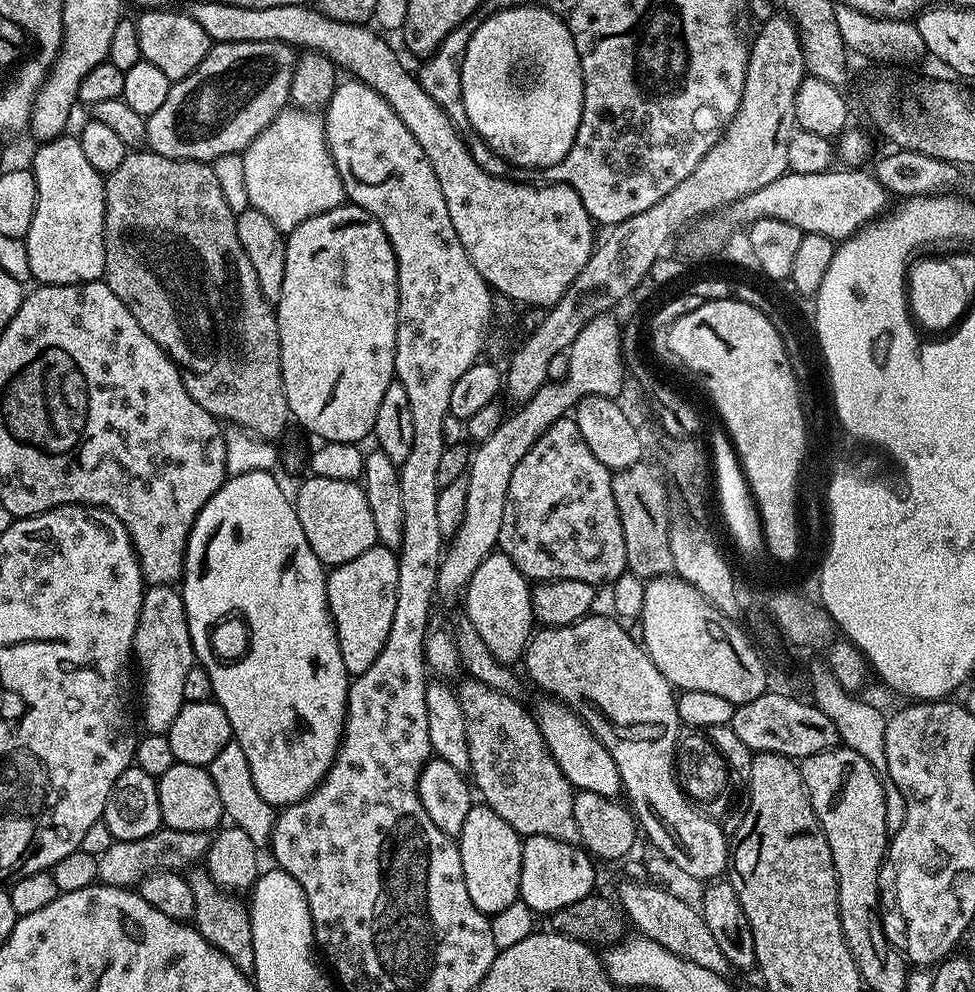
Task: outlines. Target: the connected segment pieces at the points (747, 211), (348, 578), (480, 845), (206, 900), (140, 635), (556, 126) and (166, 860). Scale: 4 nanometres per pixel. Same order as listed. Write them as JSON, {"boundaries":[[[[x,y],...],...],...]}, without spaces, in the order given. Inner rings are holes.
{"boundaries":[[[[845,167],[840,170],[844,172],[836,171],[802,174],[789,170],[774,178],[774,182],[762,186],[762,190],[754,190],[754,194],[746,194],[741,200],[734,201],[726,215],[741,225],[762,218],[778,218],[790,222],[790,226],[798,226],[800,232],[822,234],[833,242],[846,241],[887,211],[890,196],[875,175],[864,172],[865,169]]],[[[377,546],[350,558],[350,562],[337,564],[327,573],[328,608],[336,627],[342,662],[349,677],[361,676],[374,658],[382,654],[386,638],[390,638],[390,622],[394,622],[394,602],[398,602],[398,556],[393,549]]],[[[485,802],[473,803],[470,814],[466,814],[466,823],[460,831],[458,843],[466,890],[470,890],[470,900],[480,912],[495,914],[520,900],[522,836],[506,819]]],[[[192,870],[187,873],[186,879],[190,890],[194,890],[194,904],[196,914],[194,926],[210,942],[210,946],[217,948],[238,970],[245,974],[251,973],[254,966],[254,934],[252,933],[252,914],[247,903],[239,895],[225,892],[208,876],[207,871]]],[[[153,584],[145,587],[144,598],[142,600],[142,610],[140,611],[140,621],[136,631],[134,660],[138,665],[138,672],[144,675],[144,716],[142,712],[142,724],[149,733],[164,734],[178,718],[178,714],[185,706],[182,689],[186,683],[186,674],[197,663],[196,655],[190,642],[190,630],[188,629],[188,619],[184,609],[184,598],[179,587],[170,584]]],[[[521,2],[517,8],[502,8],[493,11],[491,13],[493,16],[486,17],[473,32],[470,32],[468,45],[460,63],[458,77],[460,92],[458,92],[458,99],[460,99],[464,107],[466,124],[469,124],[502,159],[509,160],[510,163],[517,164],[520,168],[545,168],[545,170],[551,170],[566,158],[570,146],[574,146],[574,138],[578,134],[578,126],[584,109],[584,75],[578,58],[578,50],[574,46],[574,38],[567,26],[564,25],[563,20],[559,16],[555,16],[554,13],[549,12],[547,8],[541,8],[535,3],[532,4]],[[478,50],[480,50],[482,76],[484,76],[484,62],[488,62],[490,76],[494,76],[494,72],[496,72],[496,80],[500,76],[500,86],[502,86],[502,76],[506,76],[508,70],[518,60],[522,60],[522,58],[528,60],[528,56],[532,56],[536,60],[536,64],[528,62],[528,66],[540,66],[540,70],[536,70],[536,72],[540,72],[540,76],[532,76],[532,78],[530,76],[510,76],[510,84],[520,88],[518,102],[480,102],[478,100],[478,90],[474,90],[476,94],[472,98],[472,78],[470,78],[472,68],[476,66]]],[[[161,827],[159,832],[137,840],[118,840],[98,858],[99,883],[115,888],[139,885],[152,872],[180,872],[191,869],[208,855],[210,836],[206,832]],[[192,864],[192,865],[191,865]]]]}

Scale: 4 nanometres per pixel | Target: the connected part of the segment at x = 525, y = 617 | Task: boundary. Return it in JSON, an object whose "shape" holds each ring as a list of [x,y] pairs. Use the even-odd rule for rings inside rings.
{"shape":[[[493,551],[474,570],[468,591],[462,597],[466,619],[478,630],[482,642],[492,651],[492,659],[509,666],[515,665],[523,657],[524,650],[534,632],[532,618],[532,588],[528,577],[522,575],[518,566],[510,562],[505,552]]]}

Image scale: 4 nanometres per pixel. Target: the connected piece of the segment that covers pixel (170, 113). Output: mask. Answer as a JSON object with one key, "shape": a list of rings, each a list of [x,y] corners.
{"shape":[[[282,42],[213,43],[206,58],[185,80],[175,81],[162,102],[162,110],[154,110],[146,119],[147,147],[153,152],[175,160],[203,160],[211,162],[226,154],[243,153],[254,138],[274,122],[279,112],[289,107],[292,79],[298,67],[297,49]]]}

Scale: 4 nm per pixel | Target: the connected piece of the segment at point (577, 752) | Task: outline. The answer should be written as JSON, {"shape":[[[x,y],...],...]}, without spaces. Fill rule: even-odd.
{"shape":[[[544,698],[537,708],[534,708],[535,720],[540,727],[546,744],[552,751],[565,778],[572,787],[581,792],[593,792],[603,796],[619,797],[622,792],[620,771],[614,758],[606,750],[606,746],[590,730],[590,726],[573,708],[556,698]]]}

